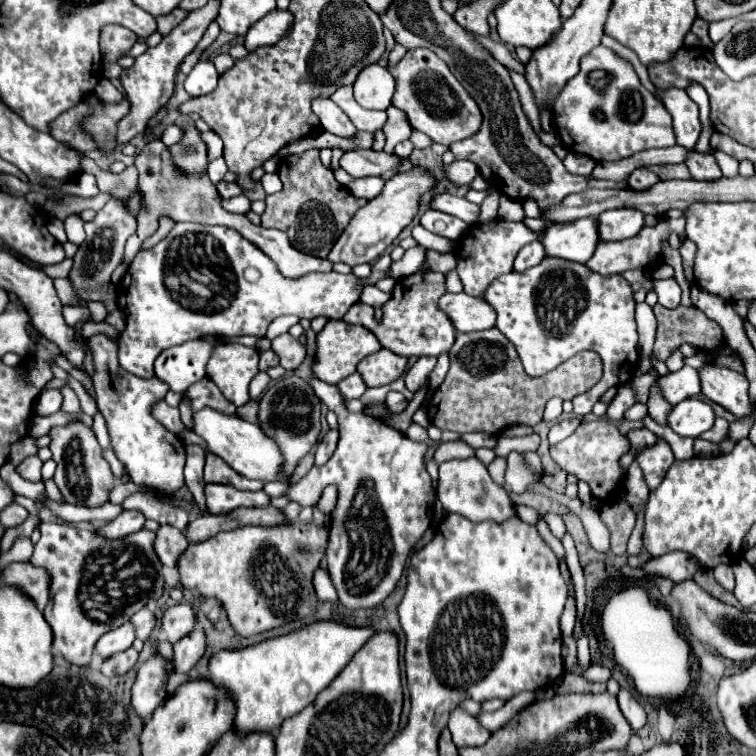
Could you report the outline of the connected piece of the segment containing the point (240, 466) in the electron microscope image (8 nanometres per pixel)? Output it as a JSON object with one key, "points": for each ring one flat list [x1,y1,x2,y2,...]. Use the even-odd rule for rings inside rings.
{"points":[[204,407,196,411,192,421,194,421,194,433,206,441,208,451,222,457,234,471,238,471,248,479,258,479,264,483,278,481,282,453,278,445,260,431,258,425,242,419,238,413,222,413,212,407]]}

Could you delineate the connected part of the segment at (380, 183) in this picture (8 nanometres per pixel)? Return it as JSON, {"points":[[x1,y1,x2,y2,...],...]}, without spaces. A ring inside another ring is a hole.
{"points":[[362,177,362,179,354,179,348,189,354,197,364,197,364,199,374,199,376,195,382,193,386,181,382,177]]}

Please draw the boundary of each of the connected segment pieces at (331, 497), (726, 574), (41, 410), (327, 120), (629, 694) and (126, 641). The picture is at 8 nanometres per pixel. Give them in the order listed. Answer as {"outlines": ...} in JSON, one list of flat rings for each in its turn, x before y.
{"outlines":[[[328,487,328,489,324,489,324,493,318,501,318,507,320,507,320,511,330,513,334,509,334,505,336,505,336,487]],[[718,565,714,569,714,579,726,589,732,591,734,589,734,575,732,575,732,567,730,565]],[[56,389,44,391,44,393,38,395,38,399,34,401,34,413,36,413,36,415,42,415,42,417,54,415,54,413,60,409,60,403,62,403,62,395,60,395]],[[316,97,312,99,312,111,318,115,320,125,340,137,352,137,356,133,356,127,350,123,346,113,330,99,326,97]],[[620,687,620,691,618,691,618,703,620,703,620,709,622,709,624,717,632,725,632,729,638,731,646,723,646,711,638,703,634,691,630,691,626,687]],[[124,623,122,627,112,629,112,631,104,633,104,637,98,639,98,643,96,643,96,653,98,653,102,659,112,657,114,653,120,653,120,651,128,649,134,639,136,639,136,635,134,635,134,629,132,629,132,623]]]}

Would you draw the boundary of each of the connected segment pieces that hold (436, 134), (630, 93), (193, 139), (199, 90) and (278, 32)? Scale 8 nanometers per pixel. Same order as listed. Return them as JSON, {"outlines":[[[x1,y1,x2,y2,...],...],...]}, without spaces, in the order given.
{"outlines":[[[412,49,404,59,390,69,396,79,396,93,392,103,408,115,414,129,426,133,436,143,452,145,454,141,474,135,482,125,482,113,472,95,452,75,450,67,430,49]],[[604,45,592,49,580,61,578,75,564,85,552,111,562,143,570,151,588,155,594,161,616,161,638,151,676,145,672,115,640,83,630,61]],[[194,125,184,127,184,139,178,145,170,147,174,161,190,173,206,171,208,159,206,159,206,145,200,139,200,131]],[[198,61,196,67,190,71,190,75,184,81,186,91,190,93,190,97,200,97,200,95,208,95,210,91,216,89,218,83,218,71,214,69,212,61]],[[274,9,266,17,262,17,256,25,252,25,252,29,246,33,246,41,244,41,246,49,256,51,258,47,278,43,284,35,290,33,292,23,294,23,294,15,290,11]]]}

